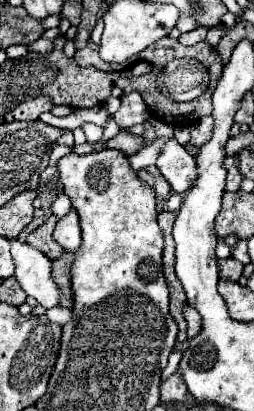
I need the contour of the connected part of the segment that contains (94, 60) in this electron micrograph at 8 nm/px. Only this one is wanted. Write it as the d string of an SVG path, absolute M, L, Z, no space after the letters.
M88 41L86 47L78 49L76 55L74 55L76 63L80 67L96 67L100 71L120 71L120 65L118 63L104 63L98 55L98 45L94 45L92 41Z

